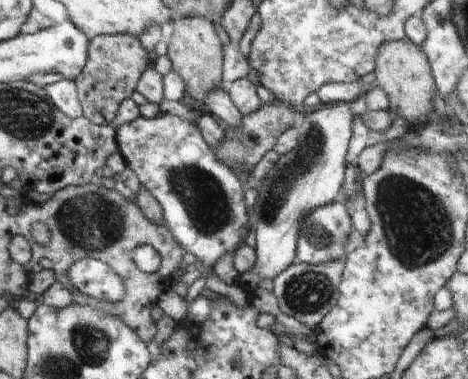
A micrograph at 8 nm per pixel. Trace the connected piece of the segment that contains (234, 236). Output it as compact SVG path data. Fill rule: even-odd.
M160 112L155 118L140 116L130 124L117 126L115 132L118 151L122 154L126 166L134 170L141 186L146 188L162 207L163 224L166 224L166 228L174 236L174 240L184 250L200 259L206 268L201 277L188 288L188 293L184 297L186 304L190 306L207 289L207 278L214 273L218 260L227 252L234 252L239 246L245 244L244 241L250 228L248 228L248 215L242 184L237 174L232 172L226 164L222 164L213 149L206 144L195 122Z

